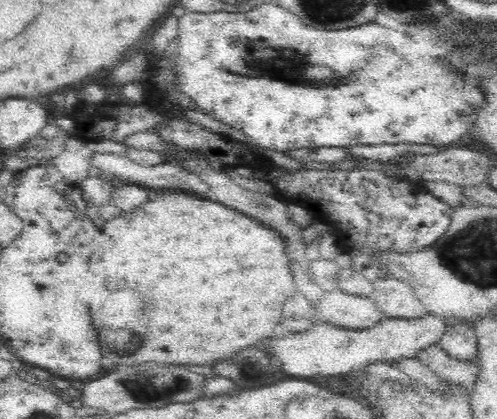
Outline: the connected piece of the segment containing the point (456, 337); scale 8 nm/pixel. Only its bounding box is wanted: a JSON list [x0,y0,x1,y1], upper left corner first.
[439,322,478,362]

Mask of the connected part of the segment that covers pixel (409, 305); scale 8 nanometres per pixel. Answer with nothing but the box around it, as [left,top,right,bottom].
[374,278,428,319]

